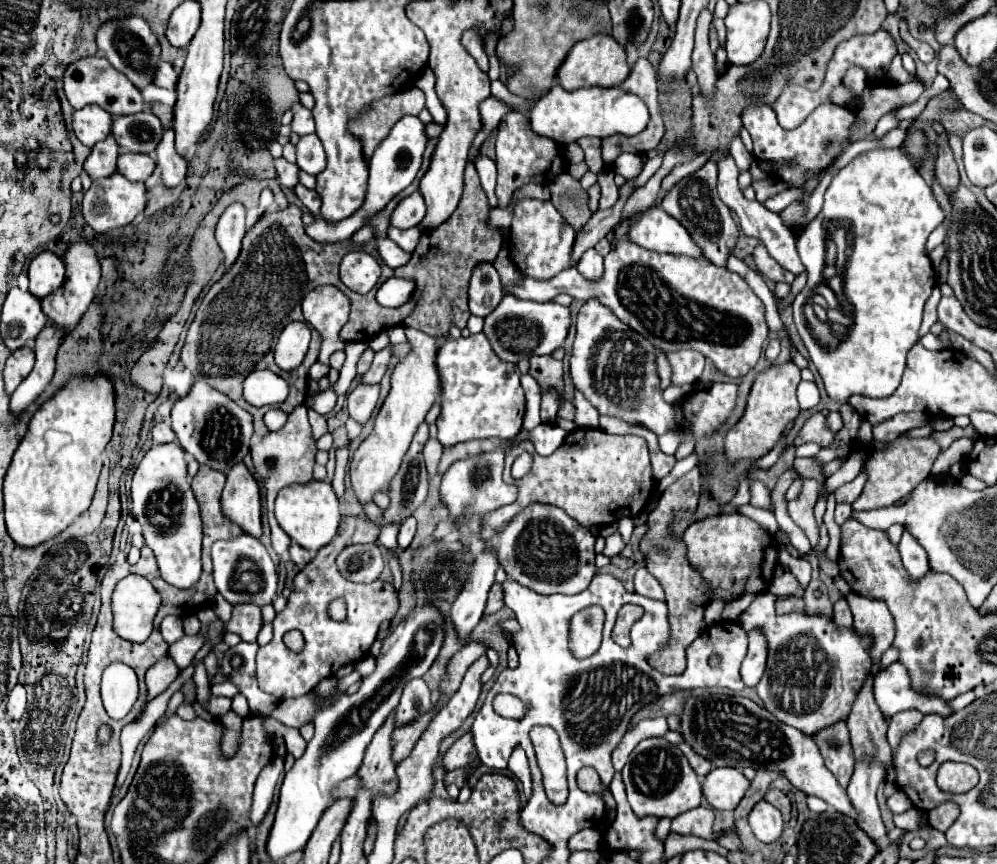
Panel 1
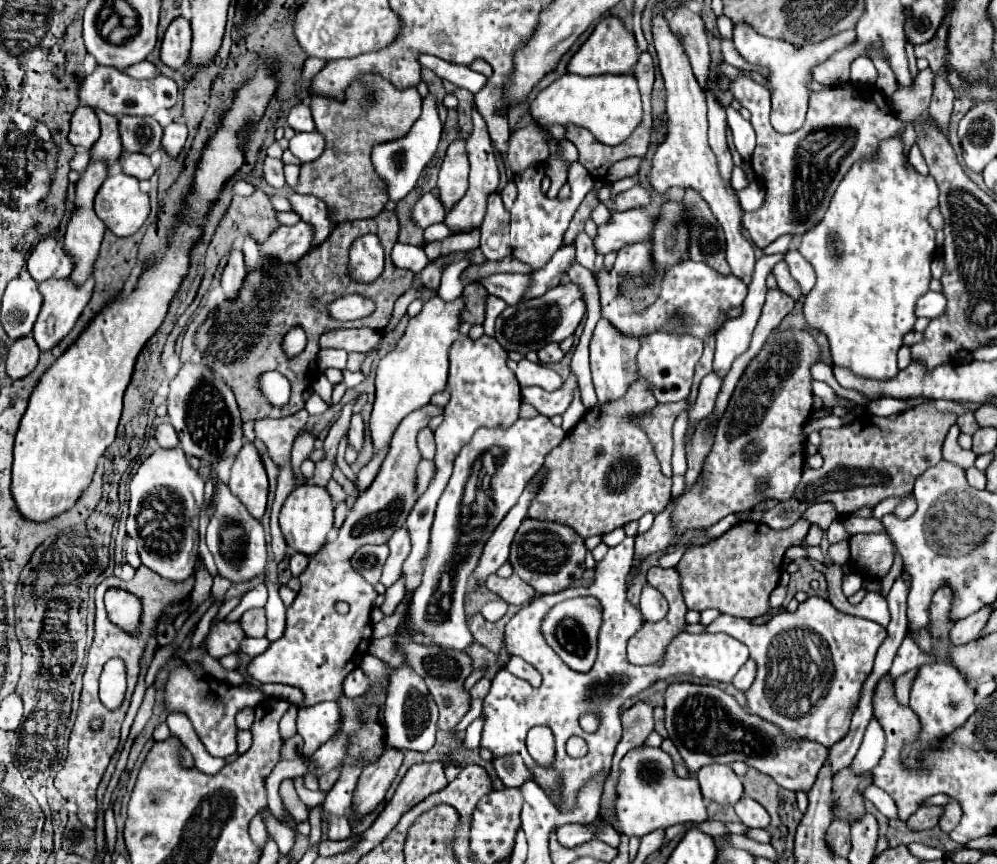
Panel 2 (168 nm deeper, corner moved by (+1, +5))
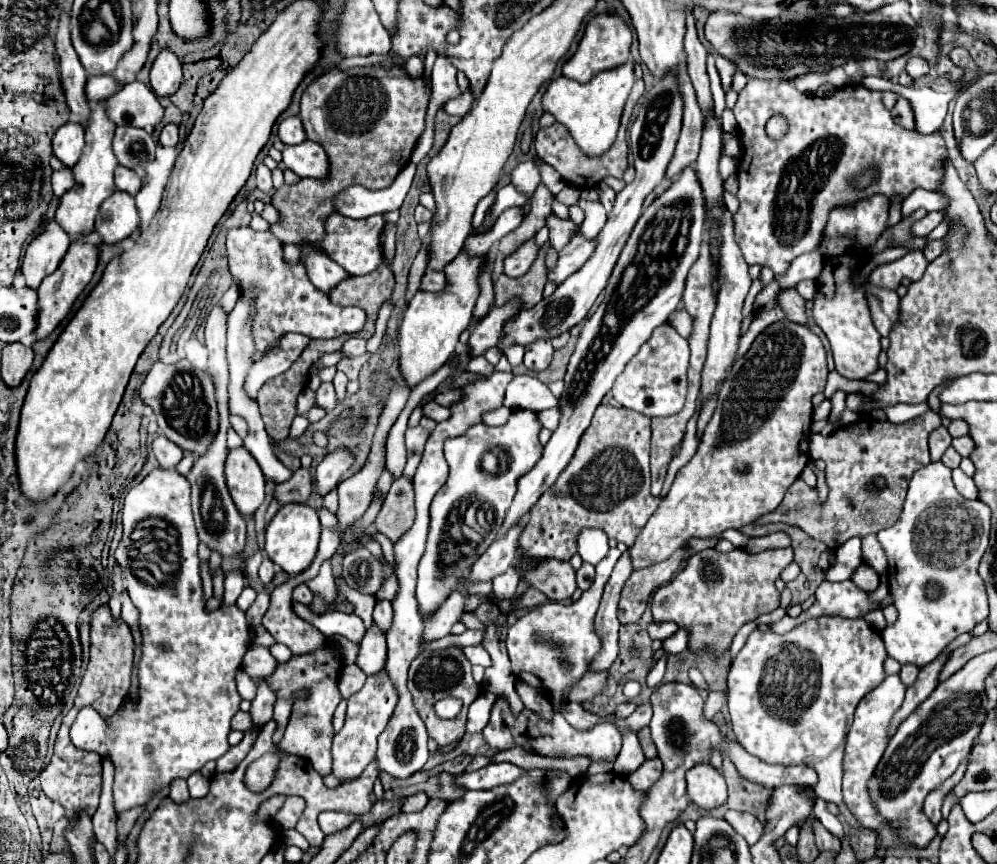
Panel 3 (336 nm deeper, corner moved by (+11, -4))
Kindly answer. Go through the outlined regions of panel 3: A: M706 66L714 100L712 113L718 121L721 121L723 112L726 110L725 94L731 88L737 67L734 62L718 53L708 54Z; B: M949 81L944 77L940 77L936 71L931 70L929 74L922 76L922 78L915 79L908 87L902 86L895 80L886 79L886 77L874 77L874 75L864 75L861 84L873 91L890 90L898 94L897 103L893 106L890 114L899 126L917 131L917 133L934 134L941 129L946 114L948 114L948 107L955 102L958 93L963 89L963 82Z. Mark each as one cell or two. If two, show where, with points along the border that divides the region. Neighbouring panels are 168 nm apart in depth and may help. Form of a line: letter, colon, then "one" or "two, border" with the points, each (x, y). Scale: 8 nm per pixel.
A: two, border (715, 54), (714, 65), (720, 79), (720, 84), (726, 91)
B: two, border (898, 95), (903, 97), (912, 107), (916, 130)

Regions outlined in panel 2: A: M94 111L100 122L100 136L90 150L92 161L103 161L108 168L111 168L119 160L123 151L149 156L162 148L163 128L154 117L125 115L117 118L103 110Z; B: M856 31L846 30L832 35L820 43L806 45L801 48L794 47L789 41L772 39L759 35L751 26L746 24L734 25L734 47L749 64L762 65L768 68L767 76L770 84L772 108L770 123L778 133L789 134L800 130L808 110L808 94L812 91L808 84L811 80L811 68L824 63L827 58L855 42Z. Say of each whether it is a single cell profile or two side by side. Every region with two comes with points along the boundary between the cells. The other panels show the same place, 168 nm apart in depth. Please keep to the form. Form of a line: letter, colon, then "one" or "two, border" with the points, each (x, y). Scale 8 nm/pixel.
A: two, border (118, 118), (119, 140), (123, 150)
B: one

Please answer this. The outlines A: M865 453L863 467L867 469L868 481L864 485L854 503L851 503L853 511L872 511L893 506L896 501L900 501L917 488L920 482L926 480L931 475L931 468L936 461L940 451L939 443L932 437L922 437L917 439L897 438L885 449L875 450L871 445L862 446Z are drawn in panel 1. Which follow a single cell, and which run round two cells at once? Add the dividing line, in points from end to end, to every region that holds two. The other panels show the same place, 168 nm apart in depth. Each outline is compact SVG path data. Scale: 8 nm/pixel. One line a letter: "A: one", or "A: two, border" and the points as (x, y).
A: one

